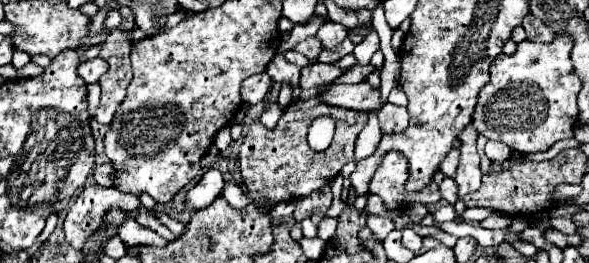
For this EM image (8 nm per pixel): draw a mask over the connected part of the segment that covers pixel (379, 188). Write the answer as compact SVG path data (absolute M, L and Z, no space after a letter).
M389 151L383 155L383 161L369 183L369 191L377 193L383 199L383 203L391 205L393 209L405 209L411 203L431 205L441 199L439 187L435 183L427 185L427 189L423 189L421 193L407 193L403 189L405 181L407 181L407 159L403 157L403 153Z

